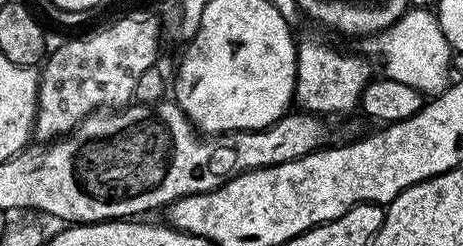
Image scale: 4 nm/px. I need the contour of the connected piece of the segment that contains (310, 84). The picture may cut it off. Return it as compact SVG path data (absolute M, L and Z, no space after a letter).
M313 38L300 39L297 42L296 105L301 105L298 107L302 111L322 116L349 114L353 109L356 111L360 107L365 86L375 74L369 67L370 59L357 54L344 54L343 51L336 50L325 42L316 42Z

